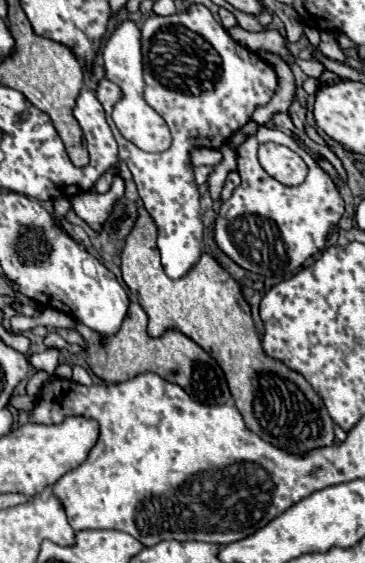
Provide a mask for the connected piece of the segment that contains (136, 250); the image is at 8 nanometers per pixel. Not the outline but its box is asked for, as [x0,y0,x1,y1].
[122,209,334,455]

